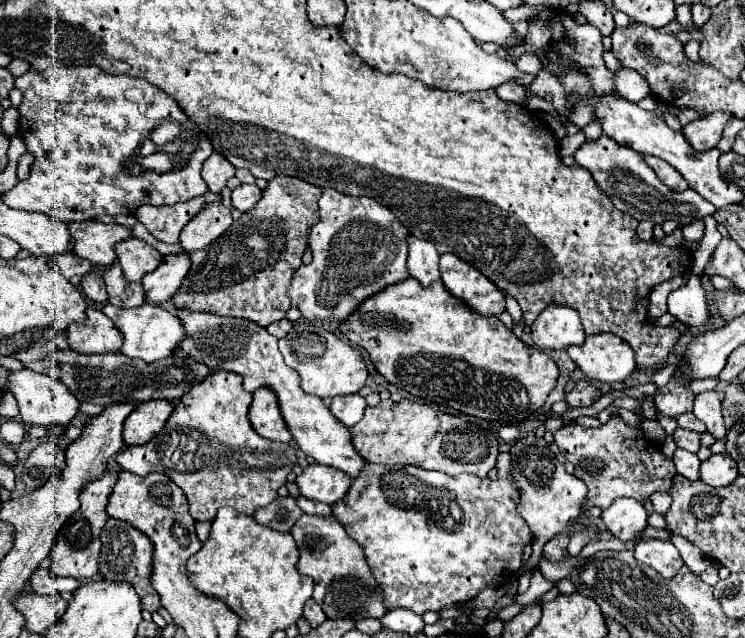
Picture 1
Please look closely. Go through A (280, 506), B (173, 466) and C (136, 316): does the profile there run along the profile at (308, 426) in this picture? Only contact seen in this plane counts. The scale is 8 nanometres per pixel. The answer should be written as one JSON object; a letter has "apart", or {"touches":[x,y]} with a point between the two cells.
{"A":"apart","B":{"touches":[234,373]},"C":{"touches":[184,330]}}

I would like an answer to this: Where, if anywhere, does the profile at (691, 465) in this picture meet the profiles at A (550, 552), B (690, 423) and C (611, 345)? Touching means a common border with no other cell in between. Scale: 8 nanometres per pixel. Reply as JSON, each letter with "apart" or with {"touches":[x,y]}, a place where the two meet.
{"A":"apart","B":"apart","C":"apart"}

